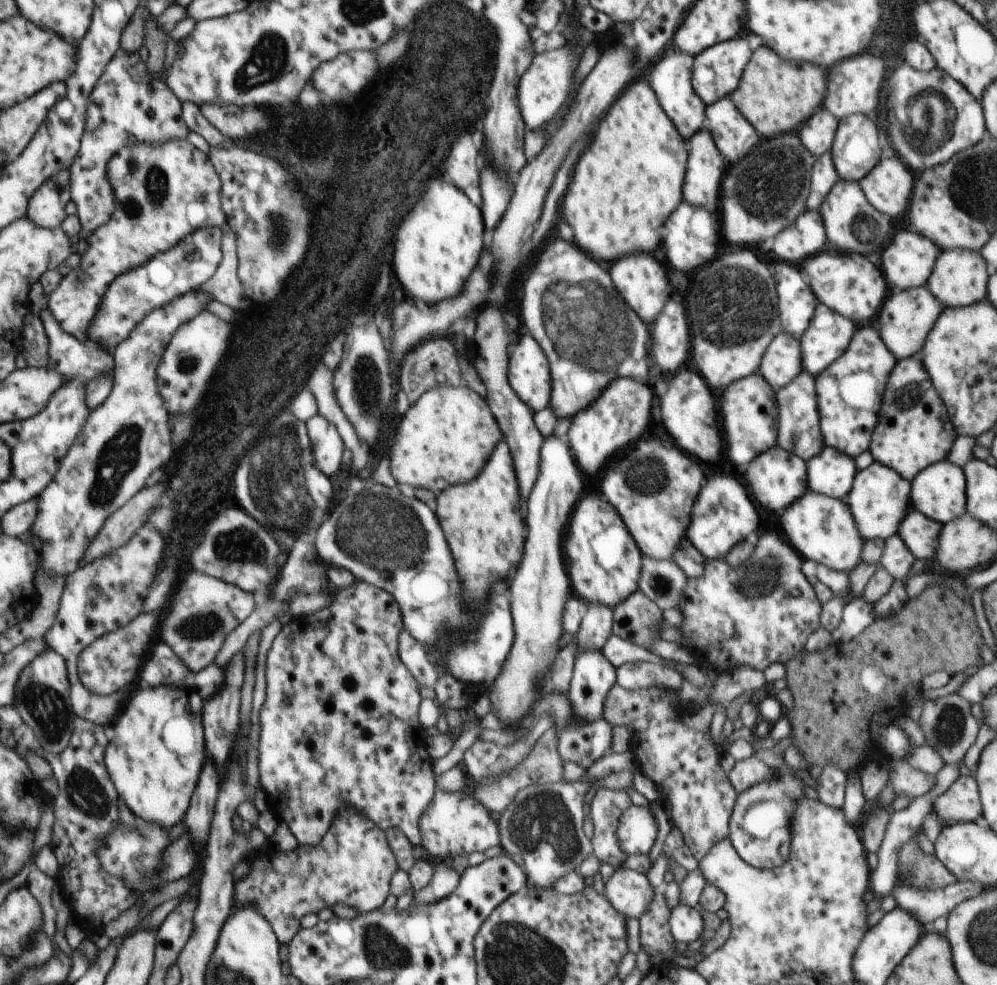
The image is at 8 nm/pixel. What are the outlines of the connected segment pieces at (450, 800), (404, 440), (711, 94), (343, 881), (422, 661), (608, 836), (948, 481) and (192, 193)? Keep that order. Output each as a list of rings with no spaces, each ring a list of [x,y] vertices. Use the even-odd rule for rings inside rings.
[[[436,789],[422,818],[428,818],[428,838],[432,838],[426,842],[426,848],[432,850],[432,854],[440,854],[439,857],[445,861],[451,861],[458,854],[486,852],[492,846],[500,846],[498,822],[494,822],[496,817],[465,791],[444,792]]]
[[[439,385],[436,388],[430,388],[416,400],[405,412],[404,416],[396,424],[396,438],[388,450],[390,456],[390,476],[396,478],[398,484],[406,484],[415,488],[428,488],[432,492],[440,492],[448,486],[457,484],[466,484],[472,482],[478,472],[484,468],[484,462],[488,462],[490,454],[494,452],[496,444],[502,442],[502,430],[488,408],[486,400],[467,386],[451,387],[448,385]]]
[[[743,33],[735,39],[713,44],[698,56],[693,57],[692,86],[706,106],[718,102],[721,98],[731,96],[738,88],[745,66],[752,55],[753,51],[748,45],[748,38]]]
[[[342,808],[332,826],[316,846],[299,844],[290,851],[279,851],[266,841],[247,855],[248,874],[233,886],[232,910],[252,906],[270,923],[280,944],[288,945],[300,932],[300,921],[307,914],[318,914],[336,904],[345,904],[359,913],[378,910],[390,891],[390,880],[400,870],[384,830],[370,818]]]
[[[403,629],[400,632],[398,646],[400,660],[412,672],[412,676],[416,678],[416,682],[420,686],[435,689],[438,682],[438,673],[434,666],[432,666],[432,662],[428,660],[428,654],[426,654],[423,644],[420,644],[418,640],[414,640],[410,636],[410,632]]]
[[[600,788],[596,792],[593,800],[590,804],[590,818],[592,818],[592,824],[594,824],[593,836],[591,839],[592,850],[601,862],[610,864],[615,870],[624,869],[623,862],[627,859],[628,854],[622,852],[620,844],[618,844],[618,836],[616,836],[616,830],[618,830],[618,822],[620,822],[620,816],[624,814],[624,811],[631,805],[630,796],[624,789],[604,789]]]
[[[948,459],[921,470],[911,480],[911,488],[910,500],[915,510],[942,525],[966,513],[966,478],[963,469]]]
[[[187,139],[168,140],[162,144],[124,146],[108,165],[108,182],[116,192],[116,210],[112,218],[96,228],[83,242],[80,265],[62,277],[60,285],[48,295],[48,309],[64,332],[86,340],[86,326],[98,310],[100,298],[122,274],[152,258],[156,252],[172,248],[180,238],[202,226],[222,226],[226,216],[220,206],[220,180],[206,153],[194,148]]]

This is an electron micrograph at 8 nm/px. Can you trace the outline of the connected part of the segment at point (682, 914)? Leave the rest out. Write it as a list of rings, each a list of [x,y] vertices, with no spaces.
[[[686,904],[675,906],[671,909],[668,922],[676,943],[690,943],[702,937],[704,919],[697,907],[692,908]]]

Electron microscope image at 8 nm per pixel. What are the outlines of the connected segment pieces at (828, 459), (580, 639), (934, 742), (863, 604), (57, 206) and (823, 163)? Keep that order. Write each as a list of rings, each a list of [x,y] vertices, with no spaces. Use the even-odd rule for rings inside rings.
[[[824,446],[806,464],[809,489],[836,499],[844,500],[858,474],[855,459],[830,446]]]
[[[589,603],[575,634],[576,653],[586,650],[601,651],[606,640],[612,636],[613,608]]]
[[[958,693],[947,694],[934,700],[927,700],[920,716],[920,728],[924,734],[925,744],[934,747],[934,752],[944,760],[944,764],[958,764],[963,760],[968,748],[976,742],[976,735],[981,725],[972,715],[972,704]]]
[[[862,596],[852,599],[844,605],[842,622],[834,632],[831,632],[832,638],[839,645],[850,642],[877,618],[878,615],[874,612],[874,604],[868,604]]]
[[[62,169],[55,177],[44,182],[38,192],[31,197],[30,208],[27,209],[28,220],[45,229],[58,229],[60,222],[64,222],[66,212],[64,206],[68,204],[66,184],[70,182],[70,172]]]
[[[825,152],[817,157],[812,167],[812,174],[810,174],[810,194],[806,200],[807,210],[819,210],[822,201],[839,180],[840,176],[834,168],[831,152]]]

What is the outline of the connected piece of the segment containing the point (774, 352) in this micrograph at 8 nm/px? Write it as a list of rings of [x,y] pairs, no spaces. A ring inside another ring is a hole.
[[[780,333],[762,356],[758,373],[777,391],[790,384],[803,371],[802,352],[798,338]]]

